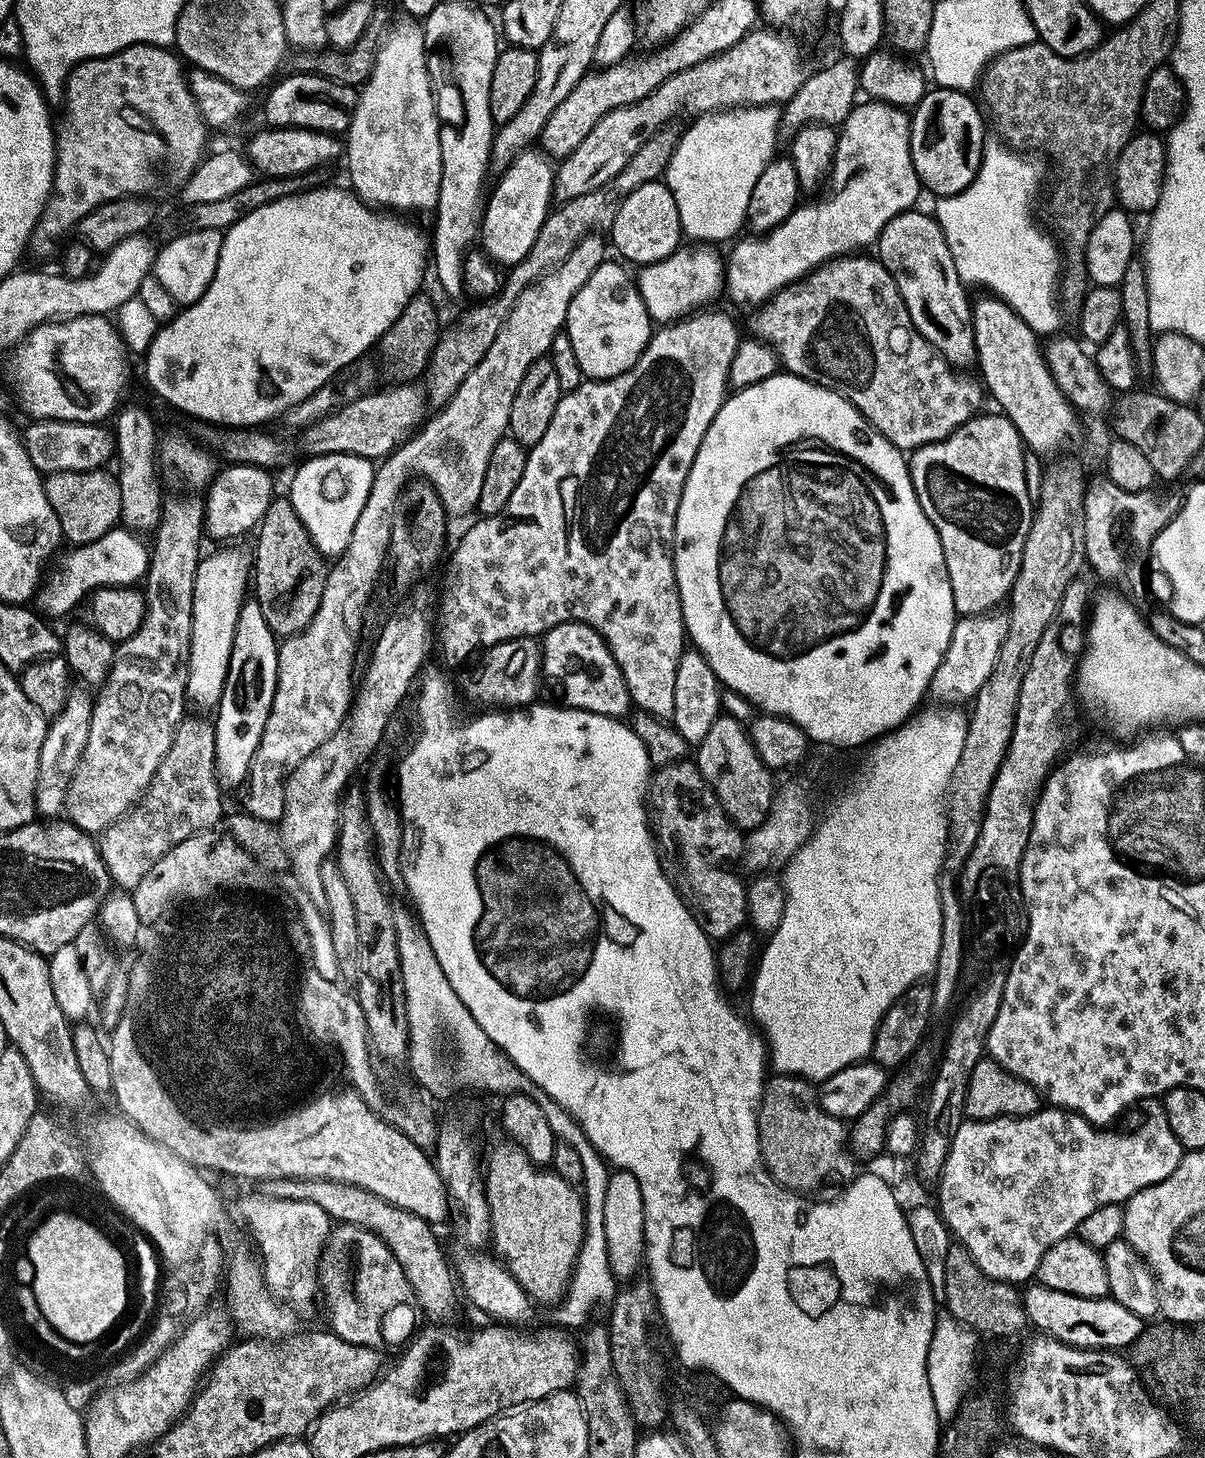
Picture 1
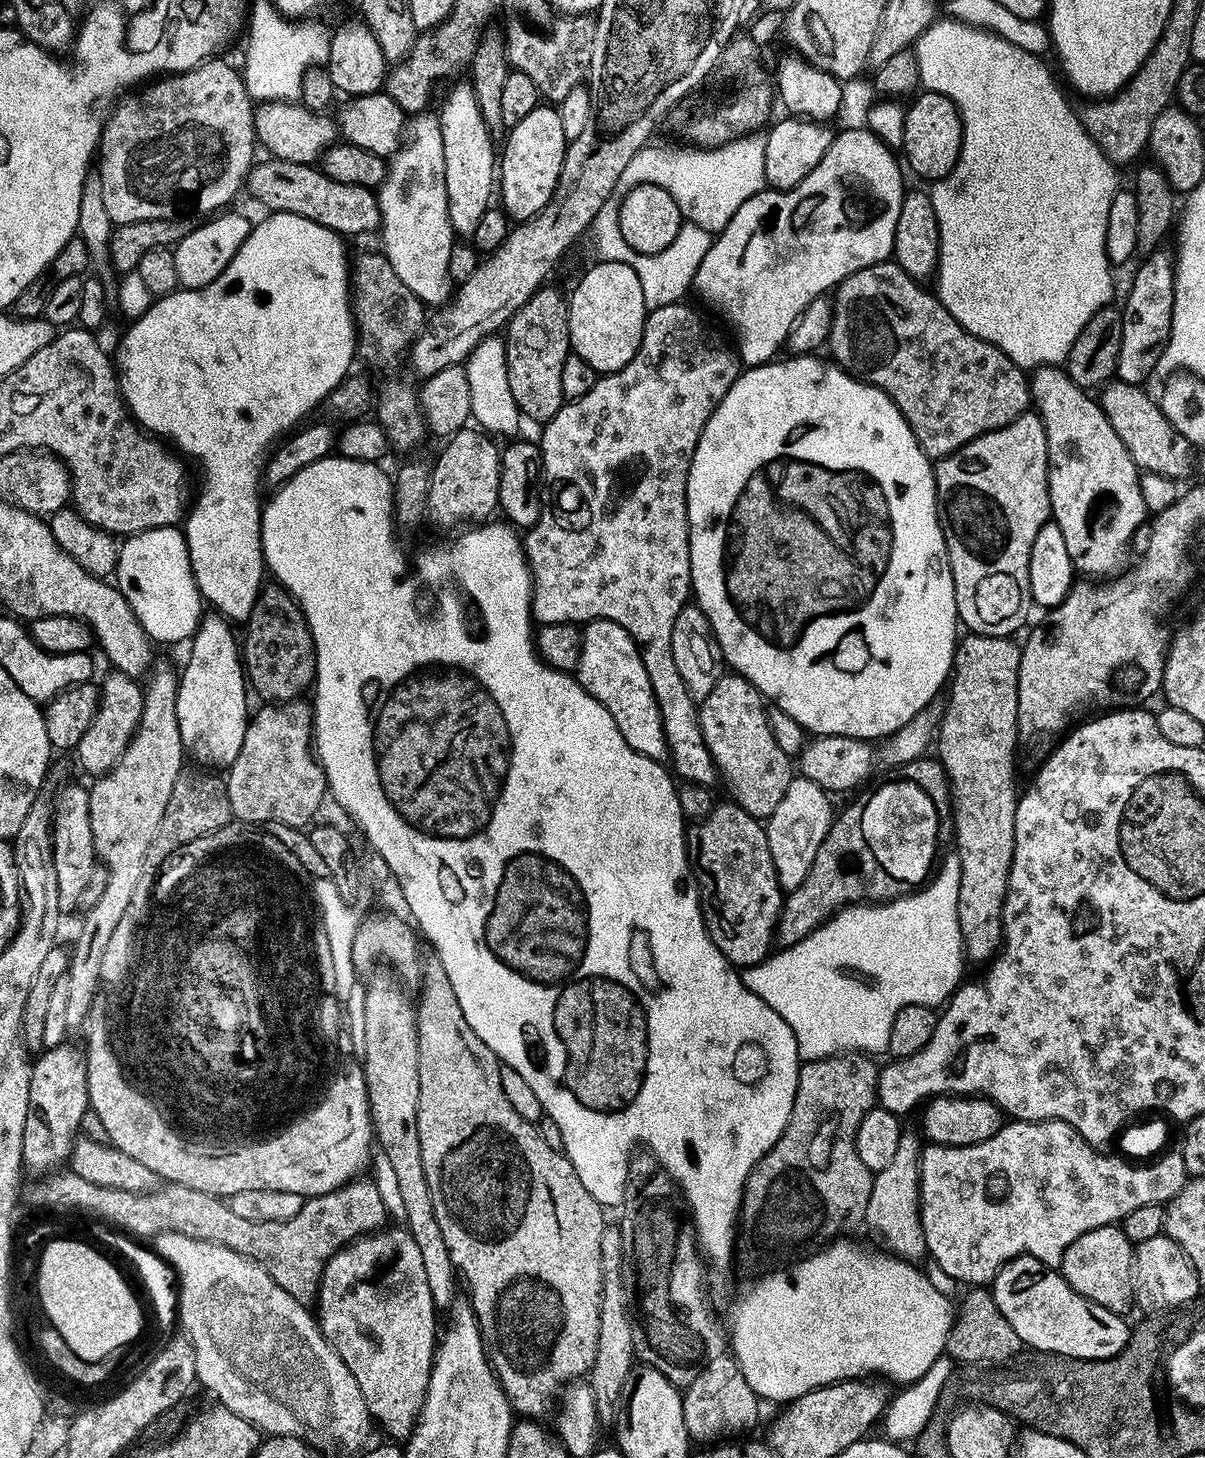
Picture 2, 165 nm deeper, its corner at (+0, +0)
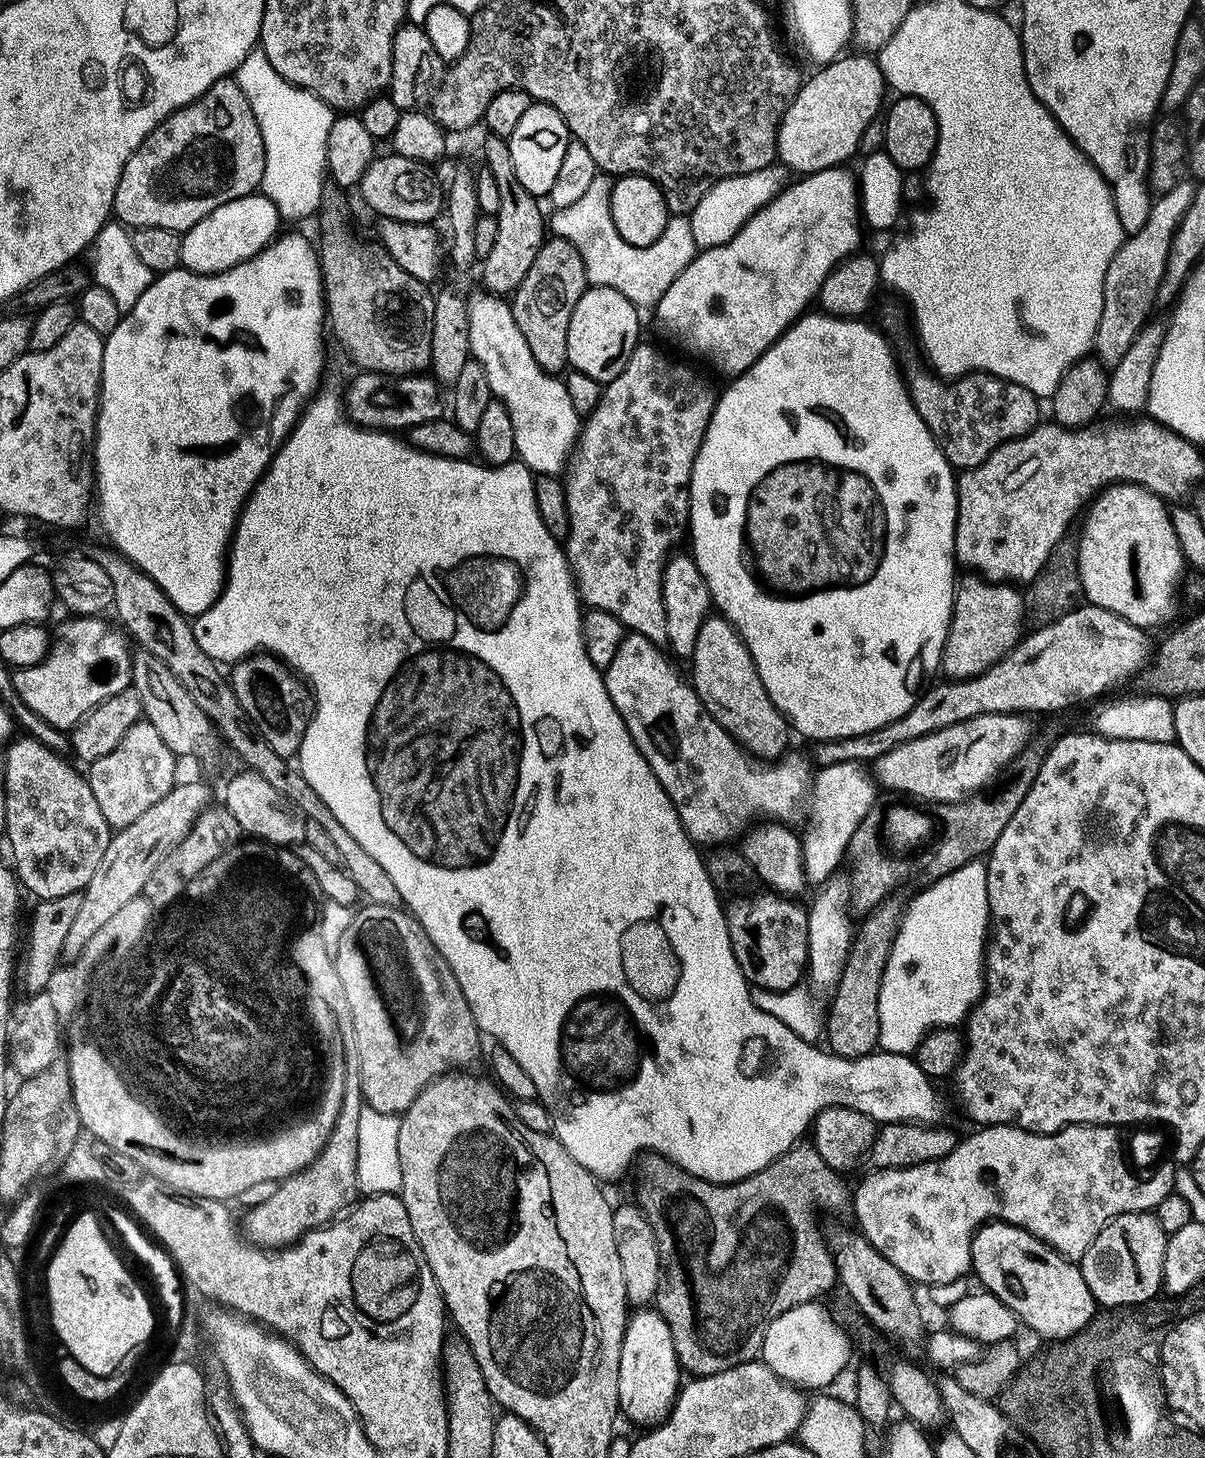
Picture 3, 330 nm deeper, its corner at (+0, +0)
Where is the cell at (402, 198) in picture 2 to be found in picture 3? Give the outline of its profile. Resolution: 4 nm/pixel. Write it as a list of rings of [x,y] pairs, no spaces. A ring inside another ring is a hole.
[[[484,290],[479,291],[474,296],[471,295],[467,301],[470,355],[486,370],[493,397],[507,407],[513,423],[515,448],[519,461],[537,475],[561,475],[579,439],[582,418],[574,409],[574,402],[570,399],[570,392],[566,389],[564,380],[538,366],[534,354],[530,351],[530,346],[526,343],[526,338],[522,335],[522,330],[519,330],[513,318],[511,305],[495,294]]]

